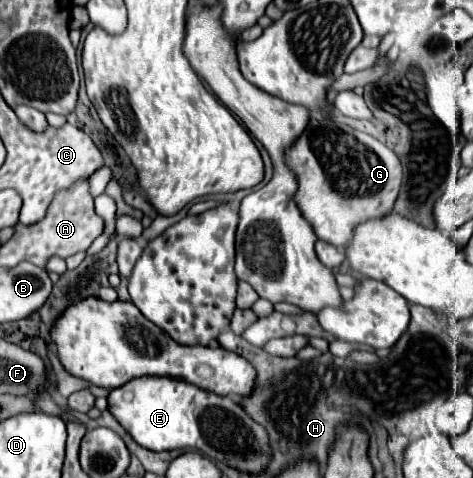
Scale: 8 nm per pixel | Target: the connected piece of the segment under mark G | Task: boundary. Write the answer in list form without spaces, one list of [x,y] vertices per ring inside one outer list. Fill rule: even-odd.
[[[313,116],[305,132],[287,150],[287,166],[291,166],[291,170],[295,170],[297,174],[299,190],[295,200],[307,222],[313,226],[317,238],[343,250],[347,250],[347,246],[351,244],[355,226],[373,218],[383,218],[393,212],[403,182],[401,162],[389,146],[365,132],[353,130],[347,124],[339,124],[323,116]]]

